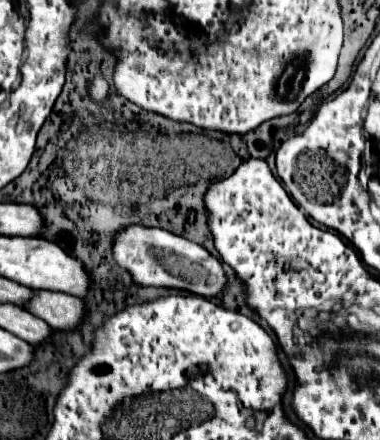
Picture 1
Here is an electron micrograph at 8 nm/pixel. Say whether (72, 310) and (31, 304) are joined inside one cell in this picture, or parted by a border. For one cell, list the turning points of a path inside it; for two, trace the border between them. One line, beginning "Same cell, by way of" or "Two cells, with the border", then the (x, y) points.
Same cell, by way of (52, 302)

